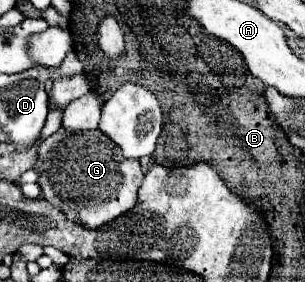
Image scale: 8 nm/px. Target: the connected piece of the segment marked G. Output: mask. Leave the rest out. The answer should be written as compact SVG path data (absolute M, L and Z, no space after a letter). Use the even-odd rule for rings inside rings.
M60 128L40 142L36 172L40 172L38 184L42 196L50 204L62 208L66 218L92 230L134 208L136 192L144 178L140 162L124 158L122 150L100 130L72 134Z

